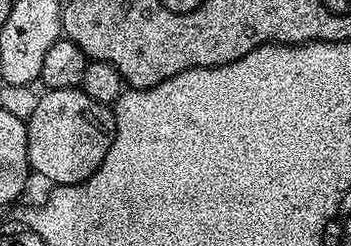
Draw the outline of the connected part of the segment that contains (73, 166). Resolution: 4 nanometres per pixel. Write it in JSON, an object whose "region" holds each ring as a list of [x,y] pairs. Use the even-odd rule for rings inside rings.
{"region":[[[75,87],[41,94],[45,95],[38,97],[25,125],[30,168],[50,179],[53,185],[81,183],[96,173],[99,165],[103,165],[103,157],[107,157],[107,149],[111,149],[115,137],[112,110]]]}

